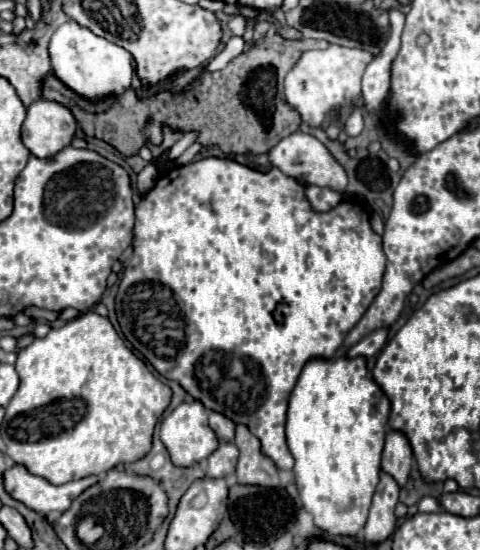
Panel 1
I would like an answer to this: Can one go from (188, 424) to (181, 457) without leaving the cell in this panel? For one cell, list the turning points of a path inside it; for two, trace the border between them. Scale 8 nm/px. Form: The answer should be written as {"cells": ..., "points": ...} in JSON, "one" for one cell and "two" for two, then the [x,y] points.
{"cells":"one","points":[[176,437]]}

